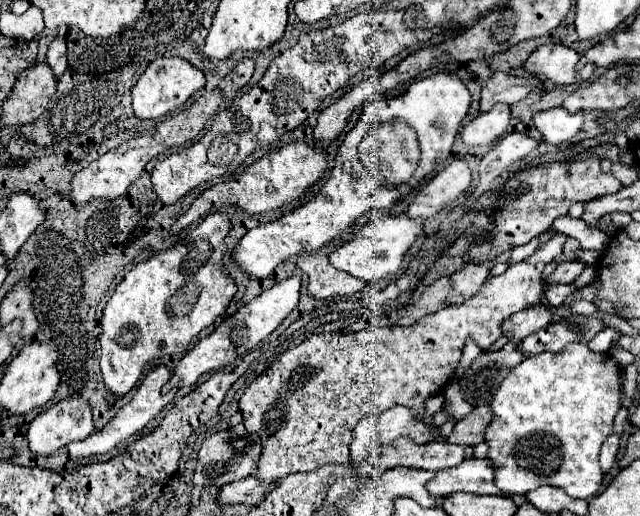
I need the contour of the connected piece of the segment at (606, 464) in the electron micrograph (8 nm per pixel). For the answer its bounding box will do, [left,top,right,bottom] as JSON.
[600,434,618,474]

